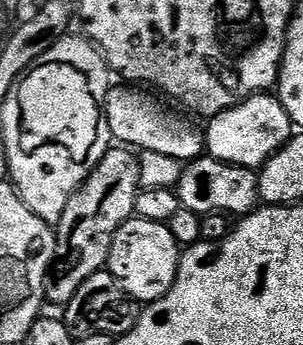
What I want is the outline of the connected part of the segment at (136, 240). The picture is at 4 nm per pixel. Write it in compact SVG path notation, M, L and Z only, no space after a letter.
M134 215L114 235L106 269L114 275L114 279L118 279L120 286L132 296L133 301L151 303L165 297L174 287L181 252L182 246L176 242L165 222Z

